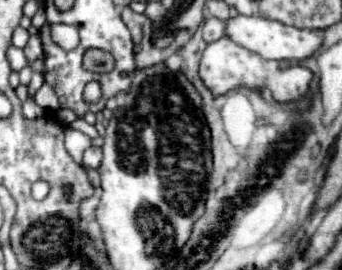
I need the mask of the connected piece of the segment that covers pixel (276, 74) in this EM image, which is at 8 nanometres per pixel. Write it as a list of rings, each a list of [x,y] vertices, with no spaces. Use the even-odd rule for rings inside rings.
[[[222,37],[206,47],[200,63],[200,77],[214,95],[222,95],[234,87],[256,87],[256,89],[266,87],[272,91],[272,97],[276,101],[296,101],[308,93],[312,71],[302,65],[280,69],[276,61],[266,61],[260,55],[254,55],[252,51],[246,51],[244,47],[238,47],[234,41]]]

